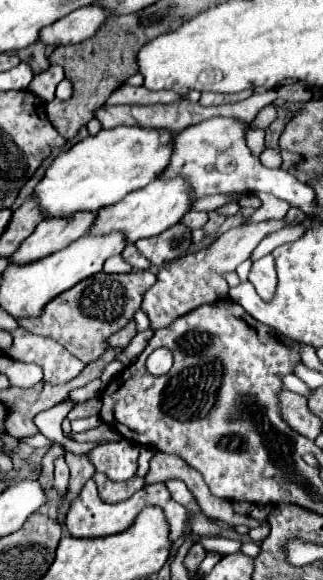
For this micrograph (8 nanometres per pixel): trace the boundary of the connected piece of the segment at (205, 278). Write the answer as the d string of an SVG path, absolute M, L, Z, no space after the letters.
M263 220L259 224L239 226L221 234L209 248L199 250L195 254L187 254L181 260L173 260L167 266L163 266L161 272L157 274L157 284L149 288L149 292L145 292L143 312L147 314L151 328L153 330L167 328L169 324L173 324L177 318L185 316L187 312L225 296L229 292L229 286L227 282L223 282L221 276L225 272L235 270L243 260L251 256L253 248L259 244L261 238L265 238L267 234L279 228L281 228L281 222L275 222L275 220Z

